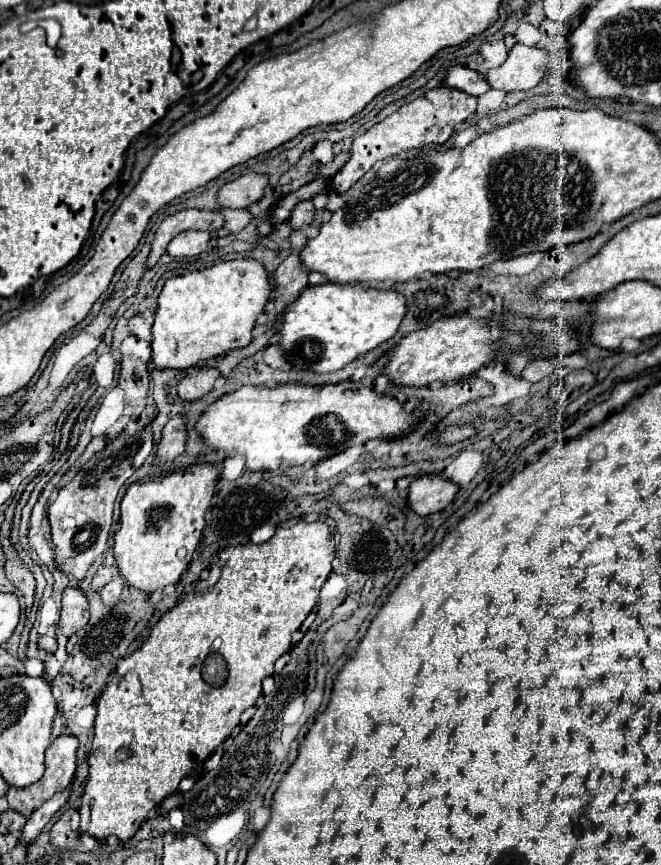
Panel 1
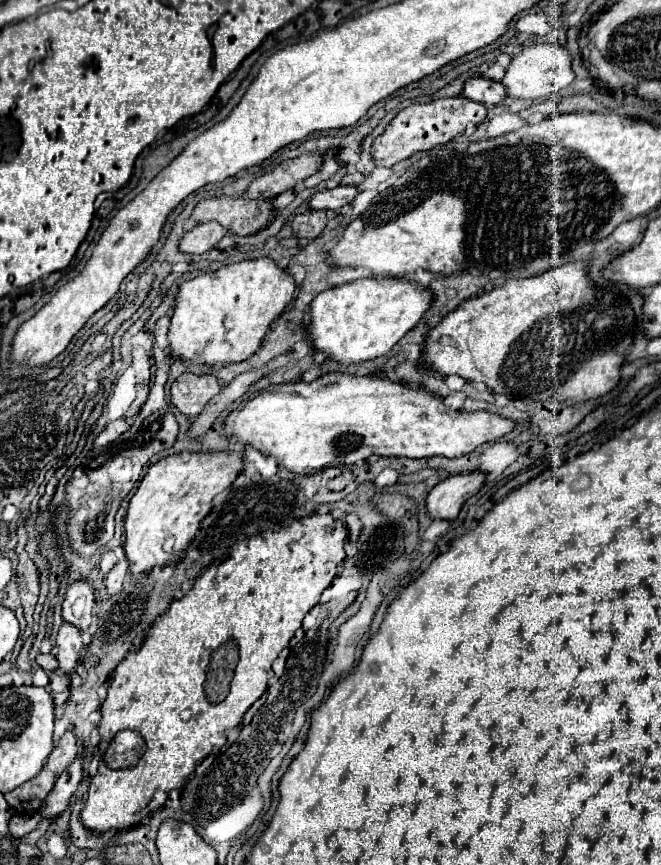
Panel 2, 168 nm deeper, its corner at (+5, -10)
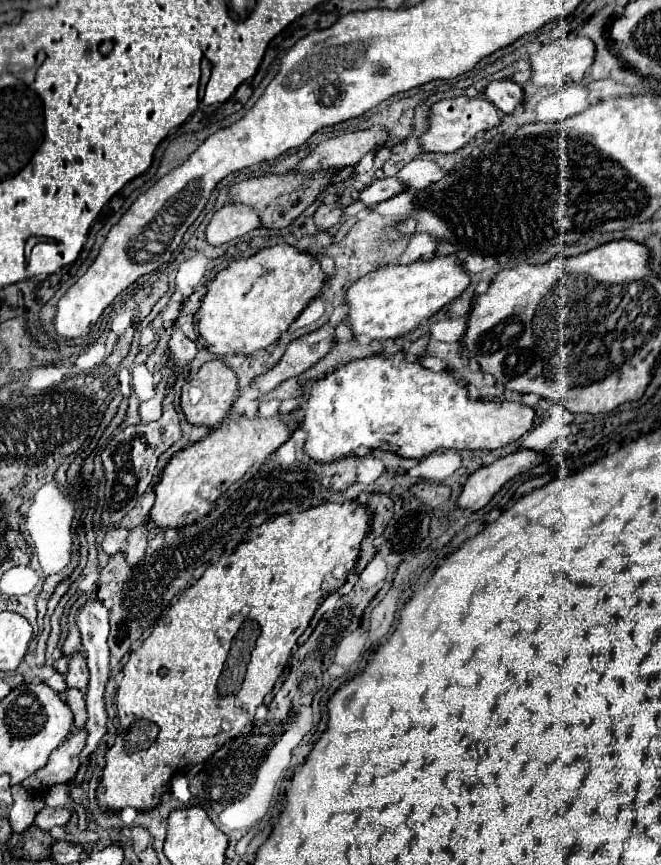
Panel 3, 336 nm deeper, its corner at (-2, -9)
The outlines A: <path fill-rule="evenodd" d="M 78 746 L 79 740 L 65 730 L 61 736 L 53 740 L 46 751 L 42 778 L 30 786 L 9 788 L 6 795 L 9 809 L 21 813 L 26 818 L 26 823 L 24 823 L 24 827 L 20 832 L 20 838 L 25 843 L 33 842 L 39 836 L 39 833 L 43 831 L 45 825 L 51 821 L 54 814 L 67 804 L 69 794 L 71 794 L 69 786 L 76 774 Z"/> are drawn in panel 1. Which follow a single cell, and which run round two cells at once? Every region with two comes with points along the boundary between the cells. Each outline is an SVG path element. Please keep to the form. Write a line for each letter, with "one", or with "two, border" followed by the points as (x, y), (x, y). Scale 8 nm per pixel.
A: two, border (68, 787), (66, 786), (62, 790), (58, 790), (26, 819)

